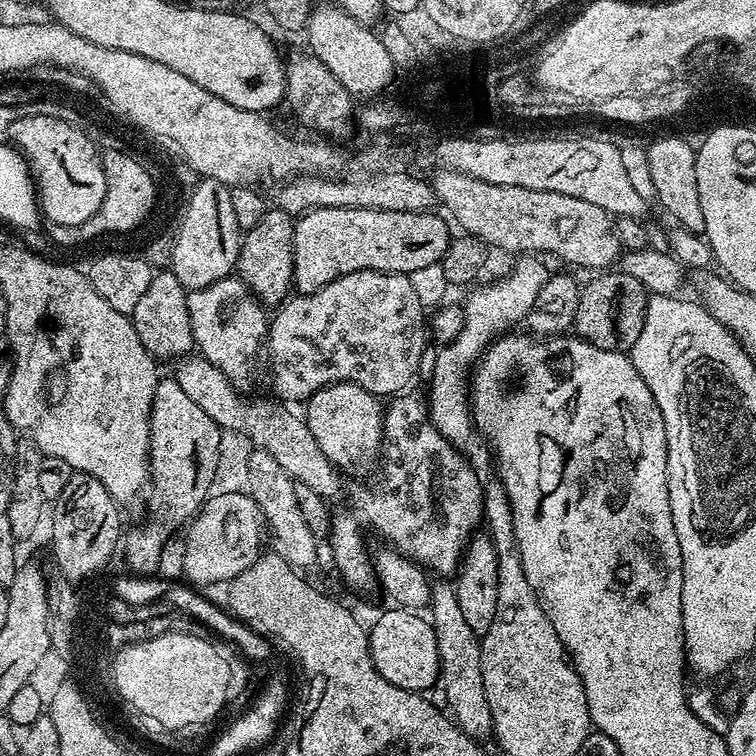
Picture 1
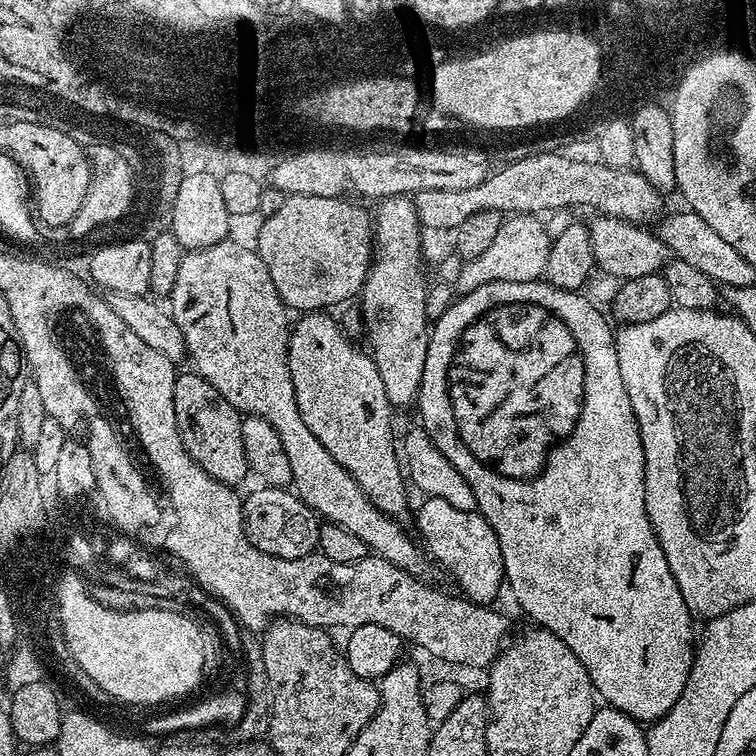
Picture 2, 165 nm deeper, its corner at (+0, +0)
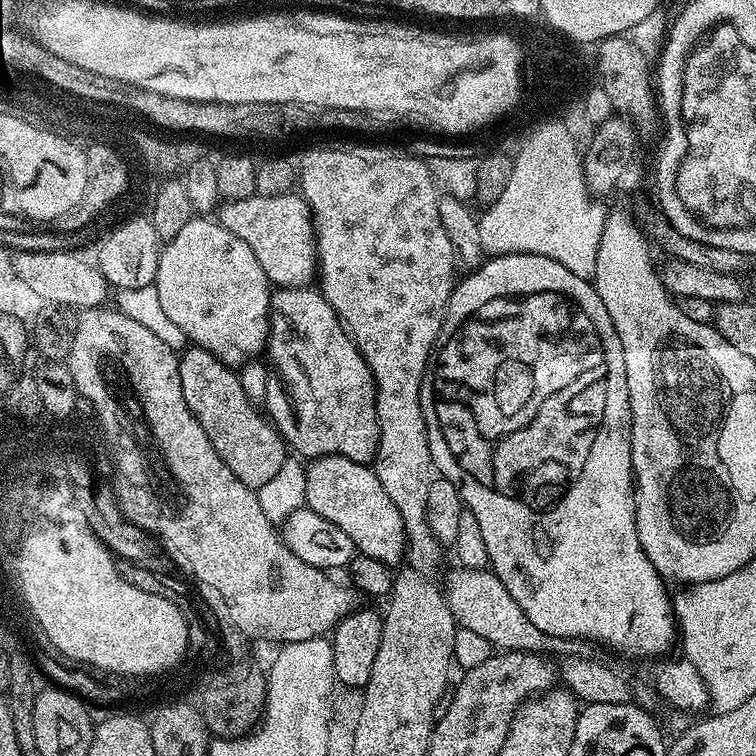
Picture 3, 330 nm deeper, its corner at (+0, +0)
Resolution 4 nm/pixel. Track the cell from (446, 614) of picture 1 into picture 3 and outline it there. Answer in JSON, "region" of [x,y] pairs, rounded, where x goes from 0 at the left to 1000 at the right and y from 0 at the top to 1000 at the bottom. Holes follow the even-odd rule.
{"region":[[[403,378],[399,381],[365,381],[358,388],[354,399],[354,454],[352,456],[352,483],[354,489],[354,504],[352,505],[352,521],[348,538],[357,552],[358,560],[370,573],[377,589],[386,593],[393,604],[417,606],[419,603],[451,603],[463,606],[475,614],[487,614],[496,610],[497,593],[503,587],[503,570],[500,569],[500,548],[497,546],[497,507],[492,499],[492,491],[479,468],[471,460],[471,454],[460,443],[460,435],[450,427],[447,415],[437,405],[437,399],[429,394],[417,380]]]}

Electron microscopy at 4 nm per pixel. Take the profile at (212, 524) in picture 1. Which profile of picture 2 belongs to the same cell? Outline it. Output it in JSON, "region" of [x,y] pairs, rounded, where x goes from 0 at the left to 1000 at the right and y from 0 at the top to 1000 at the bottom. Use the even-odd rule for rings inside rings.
{"region":[[[341,643],[327,657],[321,657],[323,700],[325,712],[341,728],[358,735],[393,741],[401,735],[414,734],[423,722],[425,684],[413,676],[392,655],[390,649],[377,646]]]}

